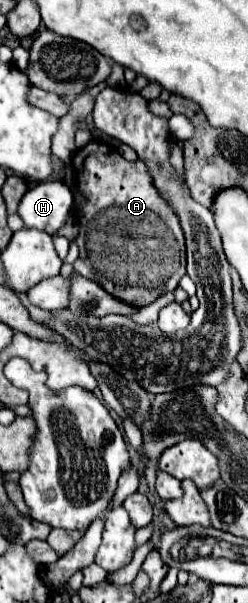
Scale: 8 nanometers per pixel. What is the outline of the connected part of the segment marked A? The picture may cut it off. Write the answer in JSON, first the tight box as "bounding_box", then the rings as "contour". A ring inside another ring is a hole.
{"bounding_box":[74,141,186,307],"contour":[[[90,141],[84,149],[76,151],[74,171],[74,185],[84,197],[84,203],[76,205],[78,237],[74,243],[80,249],[80,257],[74,263],[74,271],[132,307],[144,307],[156,297],[174,291],[180,277],[186,273],[184,235],[178,225],[178,217],[160,197],[158,189],[154,189],[152,177],[146,173],[142,161],[126,161],[114,147]]]}

